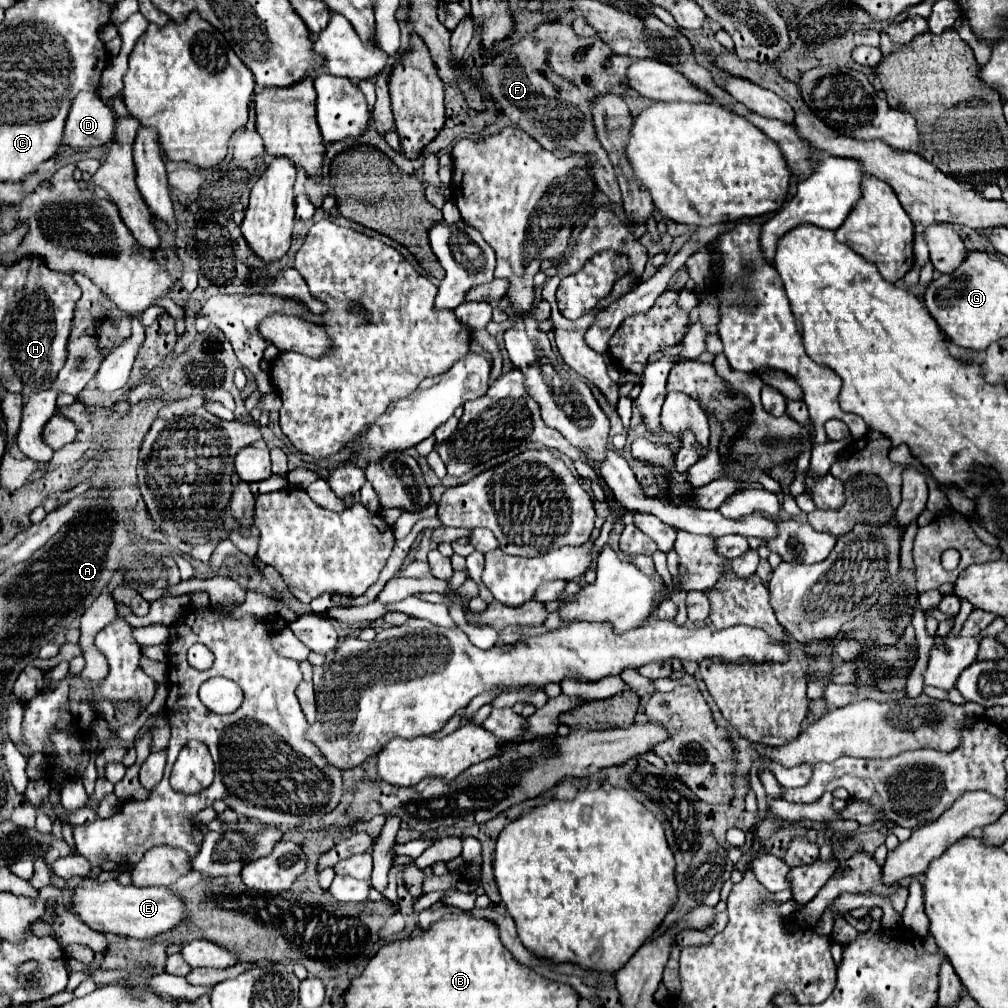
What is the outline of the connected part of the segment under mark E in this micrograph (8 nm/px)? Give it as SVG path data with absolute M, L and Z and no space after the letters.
M84 878L70 896L68 912L80 918L84 924L98 932L112 932L116 936L130 936L130 938L154 938L162 932L168 932L172 926L180 924L186 916L184 902L174 896L164 886L154 888L140 888L140 886L122 886L118 880L98 882L96 878Z

